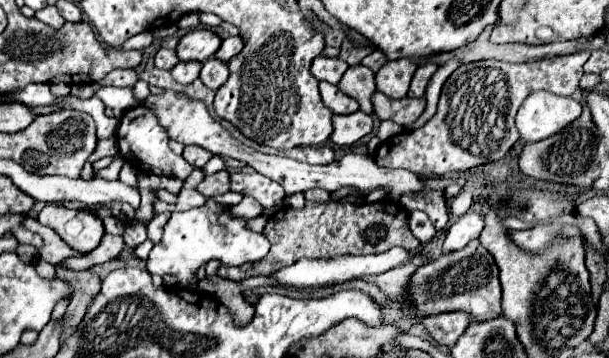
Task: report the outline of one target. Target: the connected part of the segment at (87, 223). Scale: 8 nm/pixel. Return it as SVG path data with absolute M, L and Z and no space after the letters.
M46 205L36 219L54 229L72 249L80 253L90 253L96 249L106 233L102 219L94 217L94 213L88 209L80 211L60 205Z

